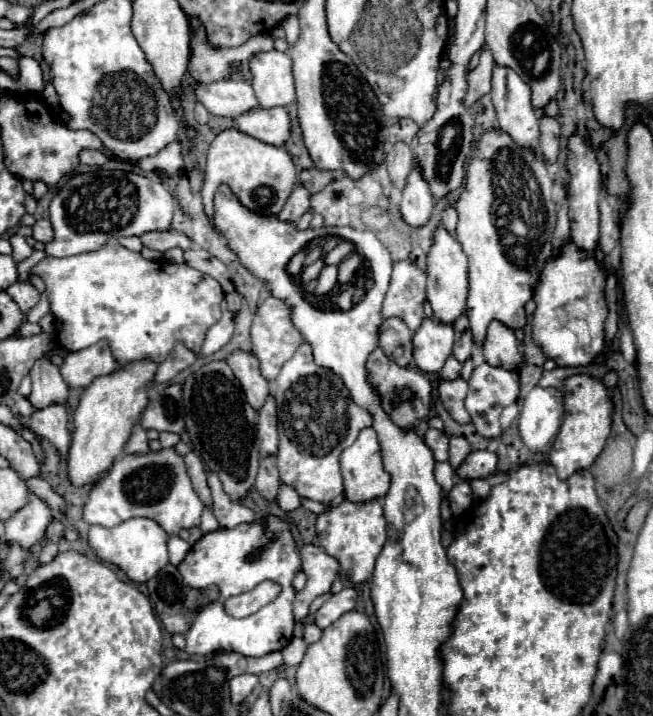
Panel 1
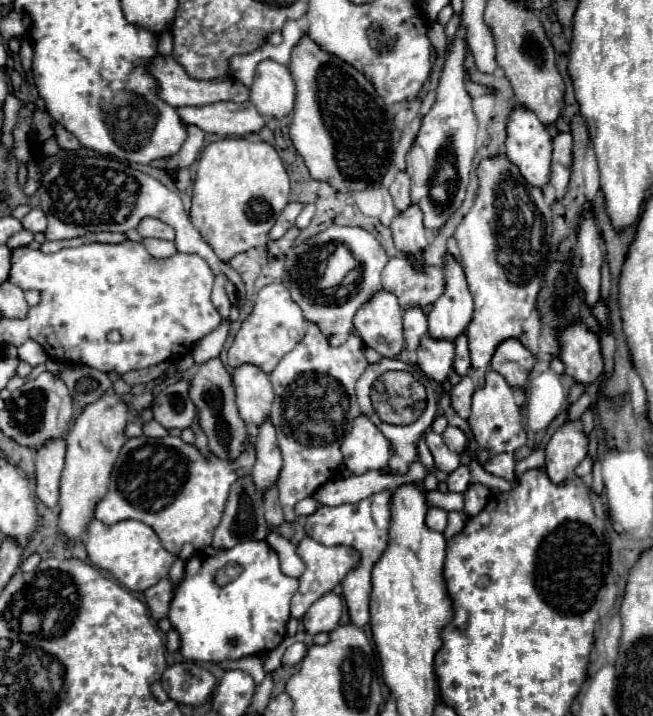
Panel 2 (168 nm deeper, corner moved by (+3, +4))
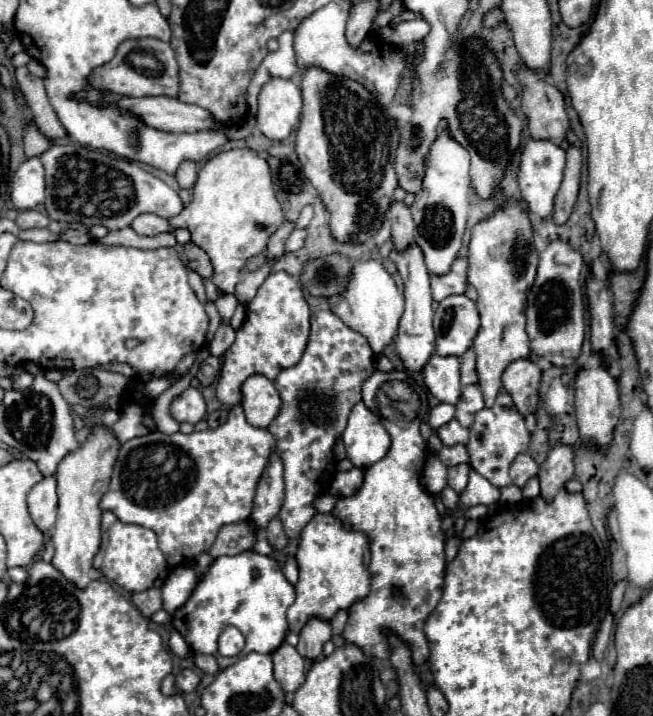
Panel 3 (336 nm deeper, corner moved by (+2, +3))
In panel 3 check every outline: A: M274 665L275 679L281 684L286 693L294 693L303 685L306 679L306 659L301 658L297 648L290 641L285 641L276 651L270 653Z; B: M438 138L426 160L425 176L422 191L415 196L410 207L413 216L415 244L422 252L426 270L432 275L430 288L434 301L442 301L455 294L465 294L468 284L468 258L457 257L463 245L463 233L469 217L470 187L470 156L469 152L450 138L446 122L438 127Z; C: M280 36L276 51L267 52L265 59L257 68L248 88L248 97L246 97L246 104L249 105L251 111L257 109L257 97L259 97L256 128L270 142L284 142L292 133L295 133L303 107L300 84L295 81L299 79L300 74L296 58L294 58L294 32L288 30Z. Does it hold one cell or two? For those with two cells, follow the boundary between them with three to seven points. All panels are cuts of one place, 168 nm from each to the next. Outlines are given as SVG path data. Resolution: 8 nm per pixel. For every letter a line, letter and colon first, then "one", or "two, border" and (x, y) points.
A: one
B: two, border (457, 258), (452, 262), (451, 269), (447, 273), (432, 276)
C: two, border (294, 80), (280, 77), (271, 78), (260, 89), (259, 96)

